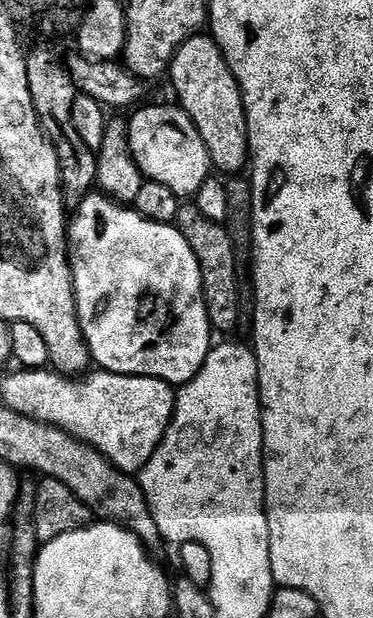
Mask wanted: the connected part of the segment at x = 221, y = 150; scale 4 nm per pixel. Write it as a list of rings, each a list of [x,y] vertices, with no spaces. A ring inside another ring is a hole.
[[[211,36],[187,38],[172,58],[171,78],[172,86],[180,97],[178,105],[198,128],[213,167],[217,171],[221,170],[219,173],[224,176],[239,175],[243,171],[240,169],[243,166],[245,169],[250,162],[244,96],[216,39]]]

